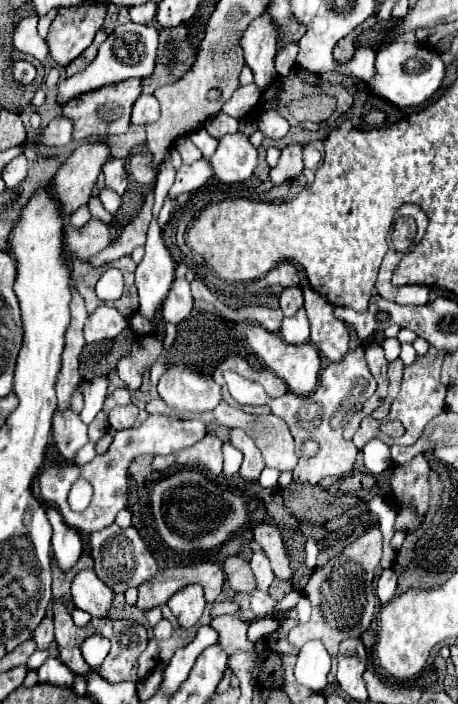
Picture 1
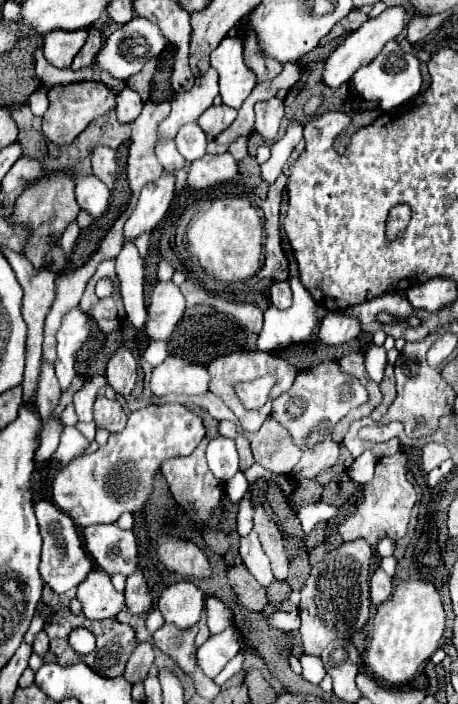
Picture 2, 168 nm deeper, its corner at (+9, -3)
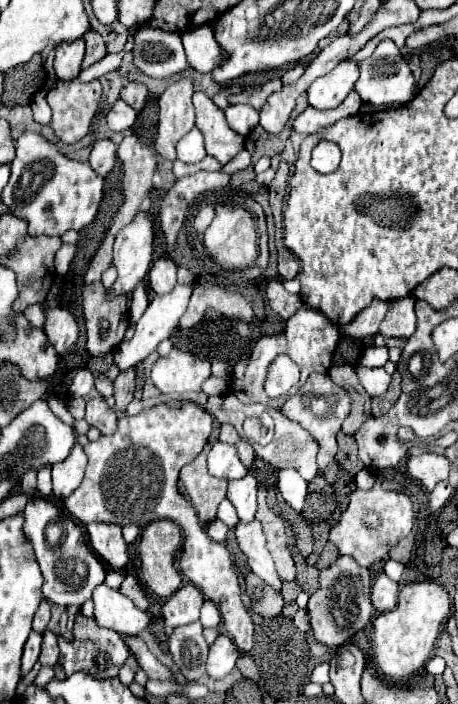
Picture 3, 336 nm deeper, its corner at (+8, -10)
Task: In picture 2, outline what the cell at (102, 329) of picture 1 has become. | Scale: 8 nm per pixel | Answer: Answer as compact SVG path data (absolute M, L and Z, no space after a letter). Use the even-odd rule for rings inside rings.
M72 309L60 325L58 331L58 365L56 365L56 377L60 381L62 389L68 389L72 385L72 379L76 377L75 357L78 349L86 343L90 335L90 317L82 313L80 309Z

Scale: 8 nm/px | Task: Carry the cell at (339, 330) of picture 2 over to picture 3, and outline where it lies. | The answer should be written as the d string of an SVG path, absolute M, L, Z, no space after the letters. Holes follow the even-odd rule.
M373 300L373 304L369 308L359 312L359 316L351 324L343 326L341 330L347 336L353 336L353 338L367 338L367 336L377 334L379 332L379 324L385 318L385 312L389 310L389 304L393 304L393 302Z

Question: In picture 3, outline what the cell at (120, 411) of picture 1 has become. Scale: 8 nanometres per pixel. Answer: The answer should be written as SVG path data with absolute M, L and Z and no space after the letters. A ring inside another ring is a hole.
M95 396L87 400L85 420L95 426L101 434L113 434L117 428L117 414L115 410L105 402L105 398Z

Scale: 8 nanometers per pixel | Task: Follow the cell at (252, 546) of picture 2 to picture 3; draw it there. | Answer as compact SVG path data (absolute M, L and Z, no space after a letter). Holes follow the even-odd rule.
M251 520L251 522L239 522L235 526L235 536L237 542L241 546L241 550L247 556L249 568L253 574L257 574L261 580L265 580L269 586L281 590L281 580L277 576L273 558L265 546L265 536L261 530L261 522L259 520Z

